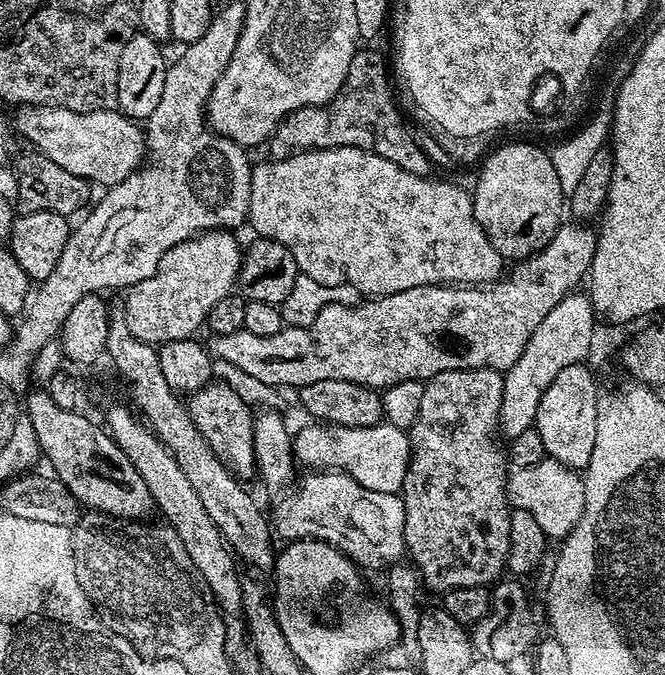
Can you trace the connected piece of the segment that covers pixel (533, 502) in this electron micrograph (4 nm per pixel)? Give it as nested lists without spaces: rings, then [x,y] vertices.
[[[551,458],[540,460],[537,464],[513,467],[506,476],[505,496],[513,509],[521,508],[534,514],[545,536],[556,542],[563,541],[564,537],[572,533],[582,518],[586,502],[583,475],[577,469],[568,468]]]

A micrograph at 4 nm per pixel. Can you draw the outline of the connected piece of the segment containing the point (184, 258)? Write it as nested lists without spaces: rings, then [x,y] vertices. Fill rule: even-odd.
[[[213,230],[178,242],[158,262],[158,270],[127,289],[122,324],[142,342],[159,346],[171,340],[187,340],[205,327],[210,306],[222,302],[237,287],[242,244],[228,230]]]

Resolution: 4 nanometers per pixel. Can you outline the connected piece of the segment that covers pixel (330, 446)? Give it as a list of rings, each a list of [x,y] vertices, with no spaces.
[[[312,422],[308,428],[294,436],[294,451],[297,461],[301,465],[309,464],[312,470],[339,470],[347,472],[366,490],[390,492],[404,487],[404,479],[408,473],[408,464],[412,461],[412,442],[405,429],[387,422],[381,422],[369,428],[341,428],[330,429],[323,423]]]

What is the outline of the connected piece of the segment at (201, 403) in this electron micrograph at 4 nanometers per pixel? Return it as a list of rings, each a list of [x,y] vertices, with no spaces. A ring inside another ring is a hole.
[[[209,382],[204,388],[191,393],[189,400],[192,400],[188,404],[188,412],[192,415],[193,425],[191,427],[203,434],[209,447],[212,448],[212,451],[216,453],[220,460],[240,478],[244,478],[244,475],[251,469],[253,471],[256,463],[256,450],[252,445],[254,429],[253,409],[225,382]]]

